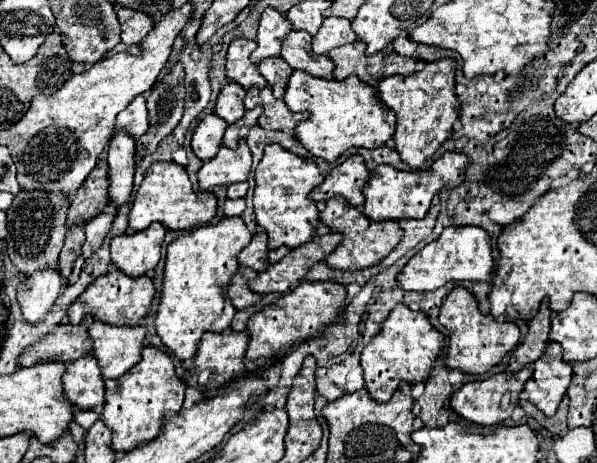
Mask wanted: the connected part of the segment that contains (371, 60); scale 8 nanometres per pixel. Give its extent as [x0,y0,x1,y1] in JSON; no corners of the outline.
[328,41,416,87]

